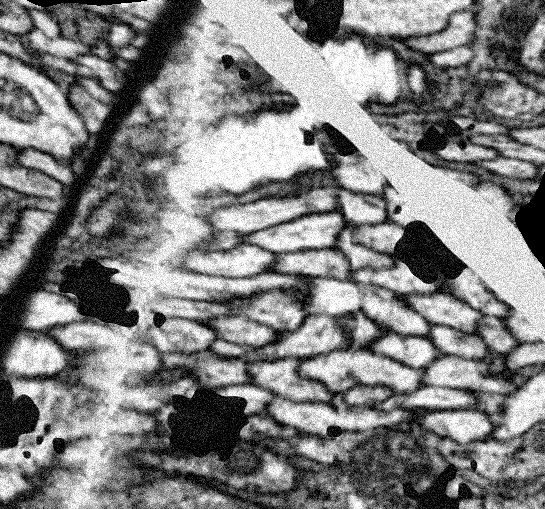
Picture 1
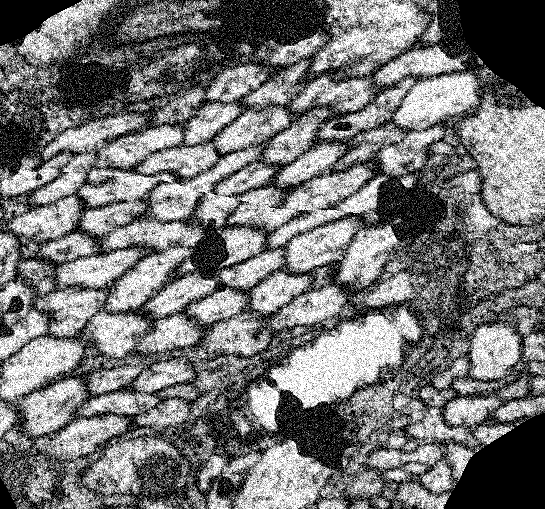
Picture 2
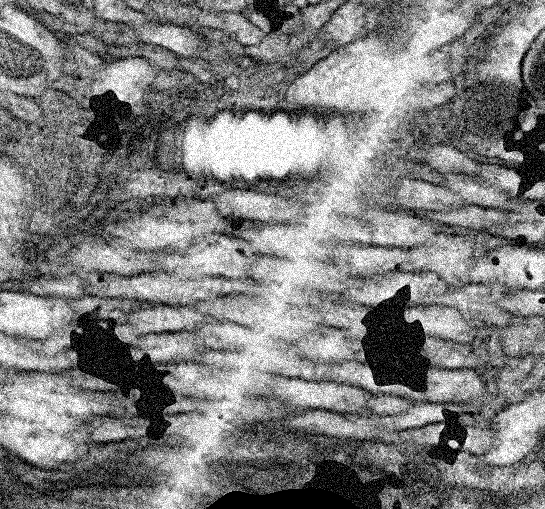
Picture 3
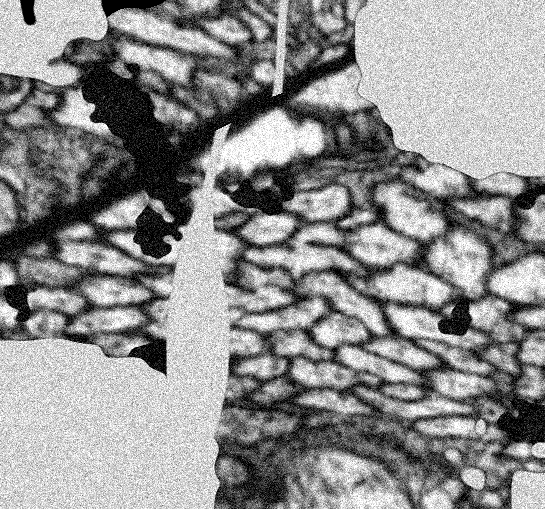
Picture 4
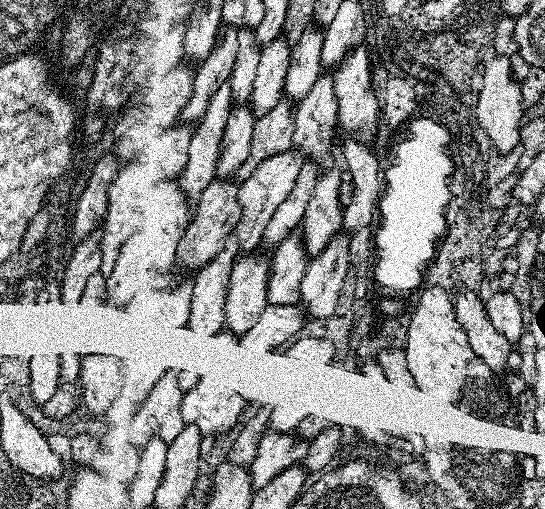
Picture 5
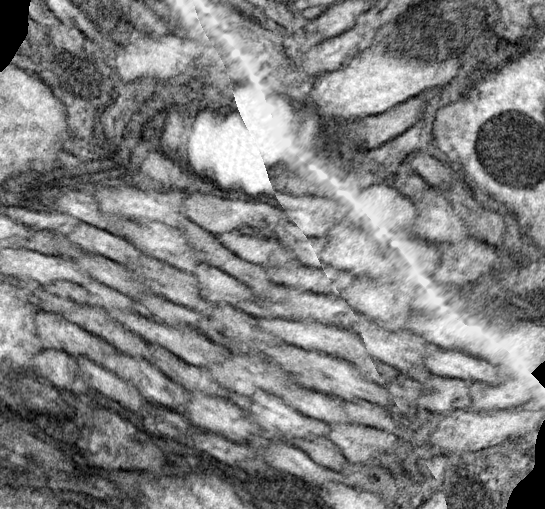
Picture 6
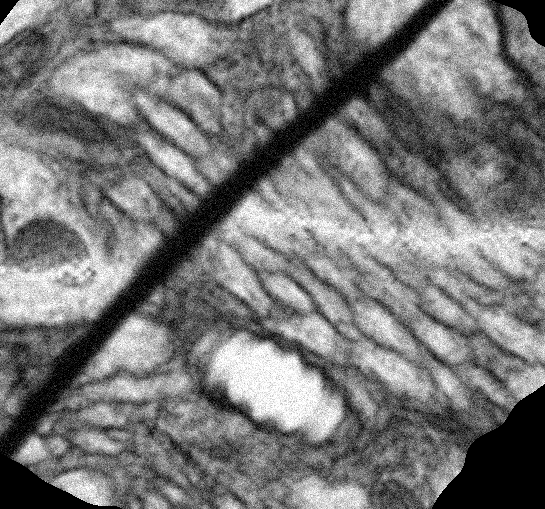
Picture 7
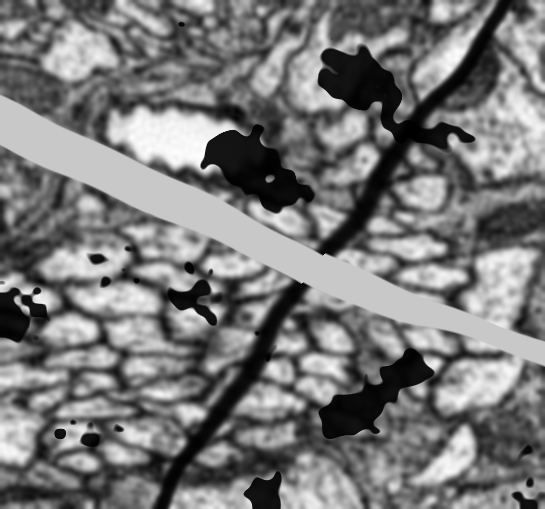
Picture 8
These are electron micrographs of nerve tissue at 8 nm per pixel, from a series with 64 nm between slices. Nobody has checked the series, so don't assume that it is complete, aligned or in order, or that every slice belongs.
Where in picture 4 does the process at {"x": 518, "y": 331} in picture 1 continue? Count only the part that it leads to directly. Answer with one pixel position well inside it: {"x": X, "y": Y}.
{"x": 536, "y": 347}

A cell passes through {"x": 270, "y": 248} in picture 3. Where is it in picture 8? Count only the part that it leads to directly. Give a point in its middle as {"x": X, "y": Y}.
{"x": 233, "y": 266}

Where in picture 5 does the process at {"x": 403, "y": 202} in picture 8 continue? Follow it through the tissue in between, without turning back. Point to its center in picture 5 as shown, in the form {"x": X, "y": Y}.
{"x": 231, "y": 492}

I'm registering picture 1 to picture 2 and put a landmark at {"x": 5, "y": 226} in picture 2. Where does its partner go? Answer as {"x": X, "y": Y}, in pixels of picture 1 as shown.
{"x": 494, "y": 389}

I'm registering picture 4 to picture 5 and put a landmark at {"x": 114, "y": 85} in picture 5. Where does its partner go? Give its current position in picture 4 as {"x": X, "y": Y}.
{"x": 229, "y": 426}

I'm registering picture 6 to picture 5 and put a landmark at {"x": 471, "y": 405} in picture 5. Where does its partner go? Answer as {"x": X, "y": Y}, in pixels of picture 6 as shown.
{"x": 420, "y": 43}

